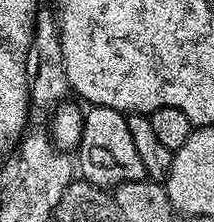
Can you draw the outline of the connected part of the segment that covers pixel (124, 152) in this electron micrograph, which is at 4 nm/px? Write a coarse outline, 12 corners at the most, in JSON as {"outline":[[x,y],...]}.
{"outline":[[84,113],[75,164],[108,190],[146,179],[126,113]]}

